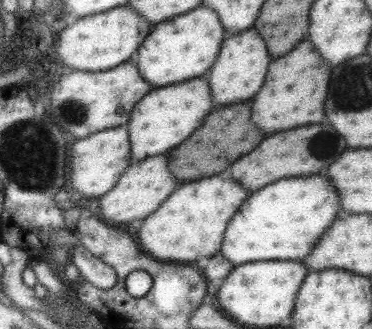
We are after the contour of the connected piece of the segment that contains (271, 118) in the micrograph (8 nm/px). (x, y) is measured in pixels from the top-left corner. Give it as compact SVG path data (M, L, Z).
M301 40L289 53L274 58L269 64L265 83L255 95L251 119L263 133L277 133L301 125L321 123L325 117L325 99L329 93L331 69L323 61L313 43Z

